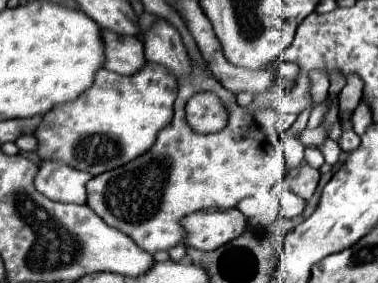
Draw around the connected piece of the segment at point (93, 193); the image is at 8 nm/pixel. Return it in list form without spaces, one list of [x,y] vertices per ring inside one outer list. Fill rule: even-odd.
[[[193,67],[193,73],[179,81],[179,97],[175,101],[175,117],[173,117],[171,125],[159,133],[155,145],[143,157],[137,157],[135,161],[131,161],[123,167],[117,167],[113,171],[93,177],[87,183],[87,205],[103,221],[107,221],[107,225],[127,233],[145,251],[149,251],[149,253],[167,251],[175,245],[185,245],[187,231],[181,225],[181,219],[185,215],[195,213],[199,209],[209,209],[209,207],[229,209],[229,207],[235,207],[241,199],[251,197],[255,193],[255,183],[257,183],[255,179],[263,179],[263,151],[265,151],[265,135],[261,133],[261,129],[257,127],[253,117],[247,115],[247,111],[235,103],[235,95],[231,91],[223,89],[219,85],[219,81],[215,81],[207,71]],[[203,91],[215,93],[223,101],[223,105],[229,113],[227,125],[221,131],[209,133],[209,135],[193,133],[185,121],[185,103],[193,95],[203,93]]]

